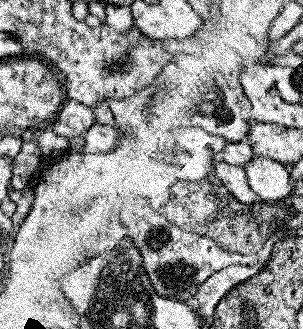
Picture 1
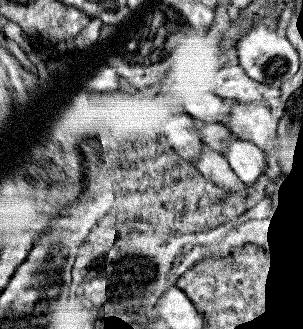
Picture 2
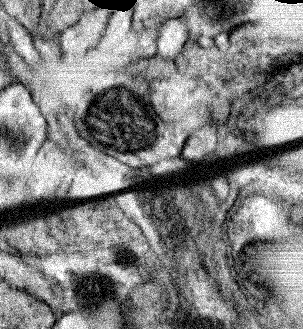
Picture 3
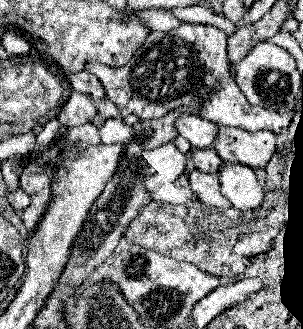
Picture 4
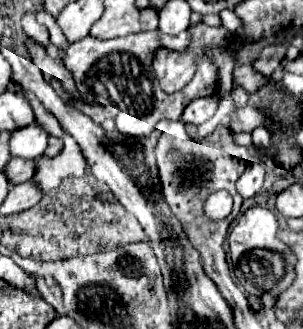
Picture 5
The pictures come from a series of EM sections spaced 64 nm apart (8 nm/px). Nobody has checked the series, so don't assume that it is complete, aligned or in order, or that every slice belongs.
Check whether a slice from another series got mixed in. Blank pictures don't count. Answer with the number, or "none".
none

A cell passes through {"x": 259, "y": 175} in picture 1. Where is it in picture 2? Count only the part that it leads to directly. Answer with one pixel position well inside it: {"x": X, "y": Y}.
{"x": 249, "y": 162}

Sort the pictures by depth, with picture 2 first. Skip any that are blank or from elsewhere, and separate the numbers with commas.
2, 5, 3, 4, 1

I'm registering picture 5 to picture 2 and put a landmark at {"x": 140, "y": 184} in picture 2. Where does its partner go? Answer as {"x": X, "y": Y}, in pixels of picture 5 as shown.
{"x": 98, "y": 216}

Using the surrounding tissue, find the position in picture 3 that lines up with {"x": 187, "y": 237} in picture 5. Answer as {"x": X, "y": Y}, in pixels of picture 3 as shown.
{"x": 185, "y": 229}

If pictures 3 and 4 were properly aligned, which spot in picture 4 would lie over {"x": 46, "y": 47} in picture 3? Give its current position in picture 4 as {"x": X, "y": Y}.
{"x": 238, "y": 9}

